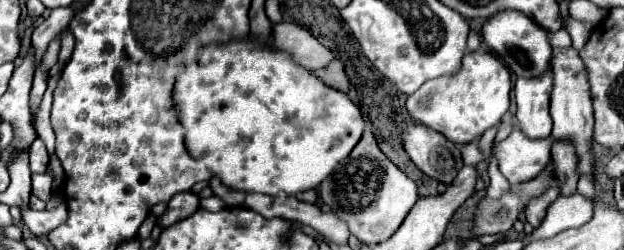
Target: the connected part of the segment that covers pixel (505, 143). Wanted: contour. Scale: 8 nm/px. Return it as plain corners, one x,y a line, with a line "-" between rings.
514,126
512,134
506,140
496,142
492,150
502,176
510,184
520,184
532,180
542,172
542,168
550,160
550,146
552,138
530,140
520,132
518,126

